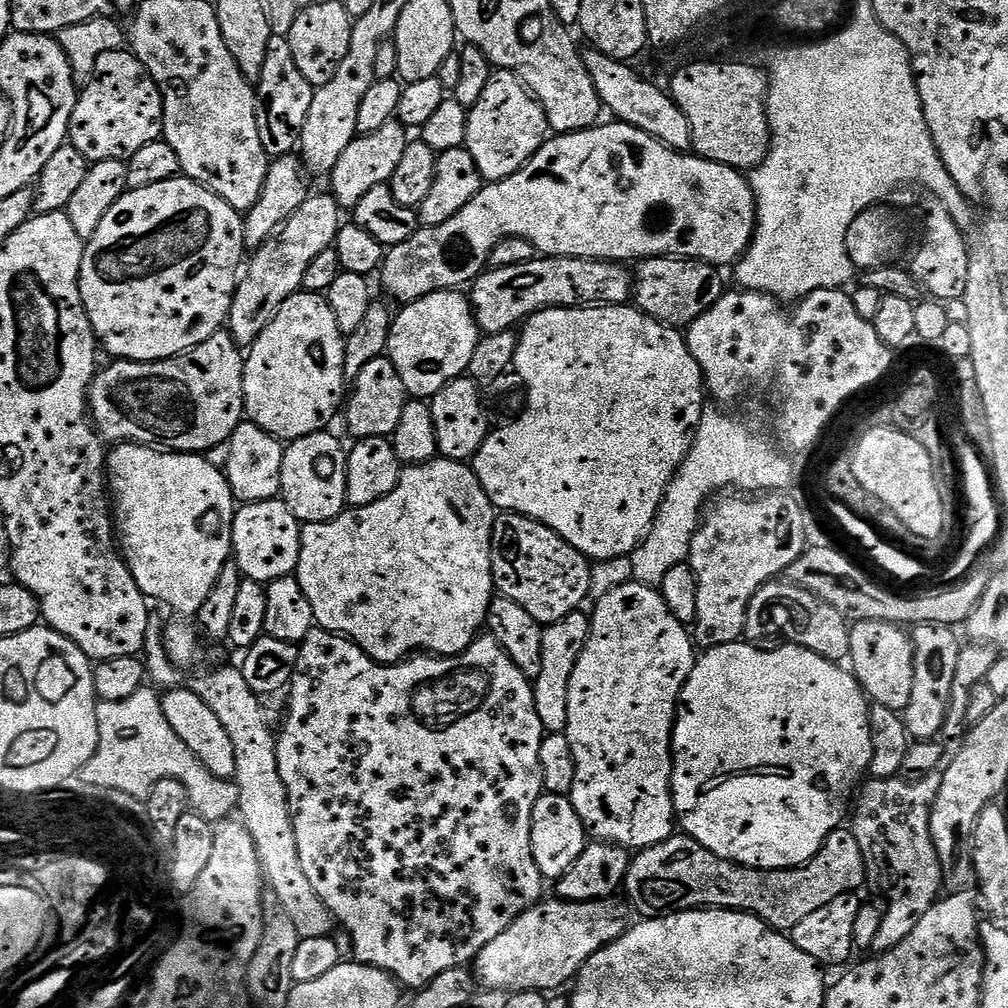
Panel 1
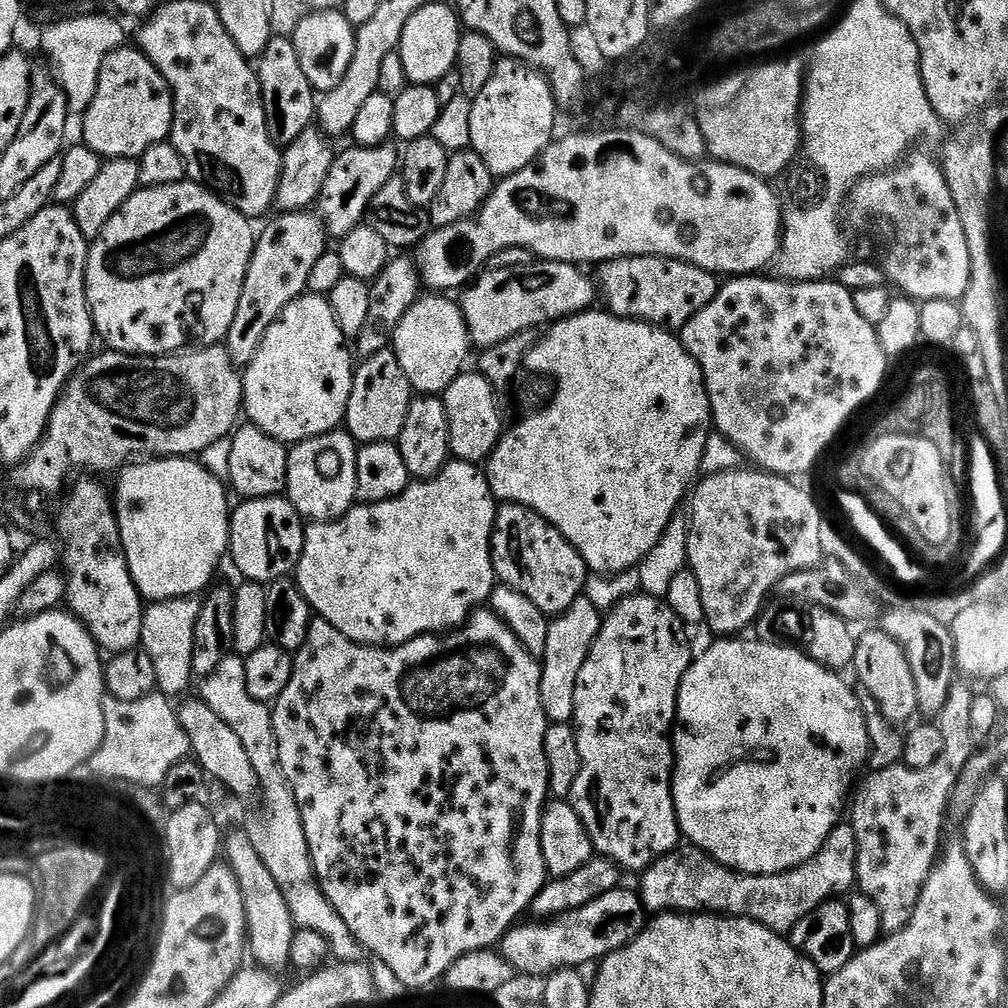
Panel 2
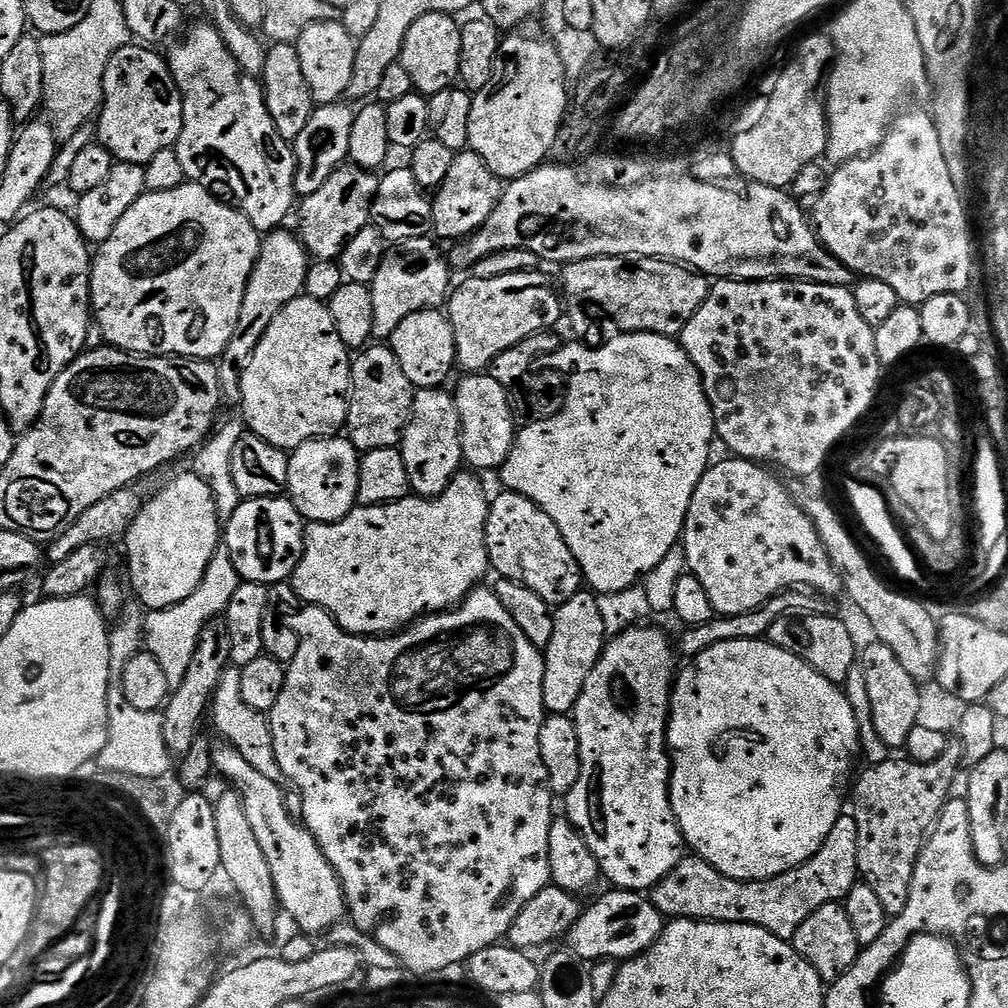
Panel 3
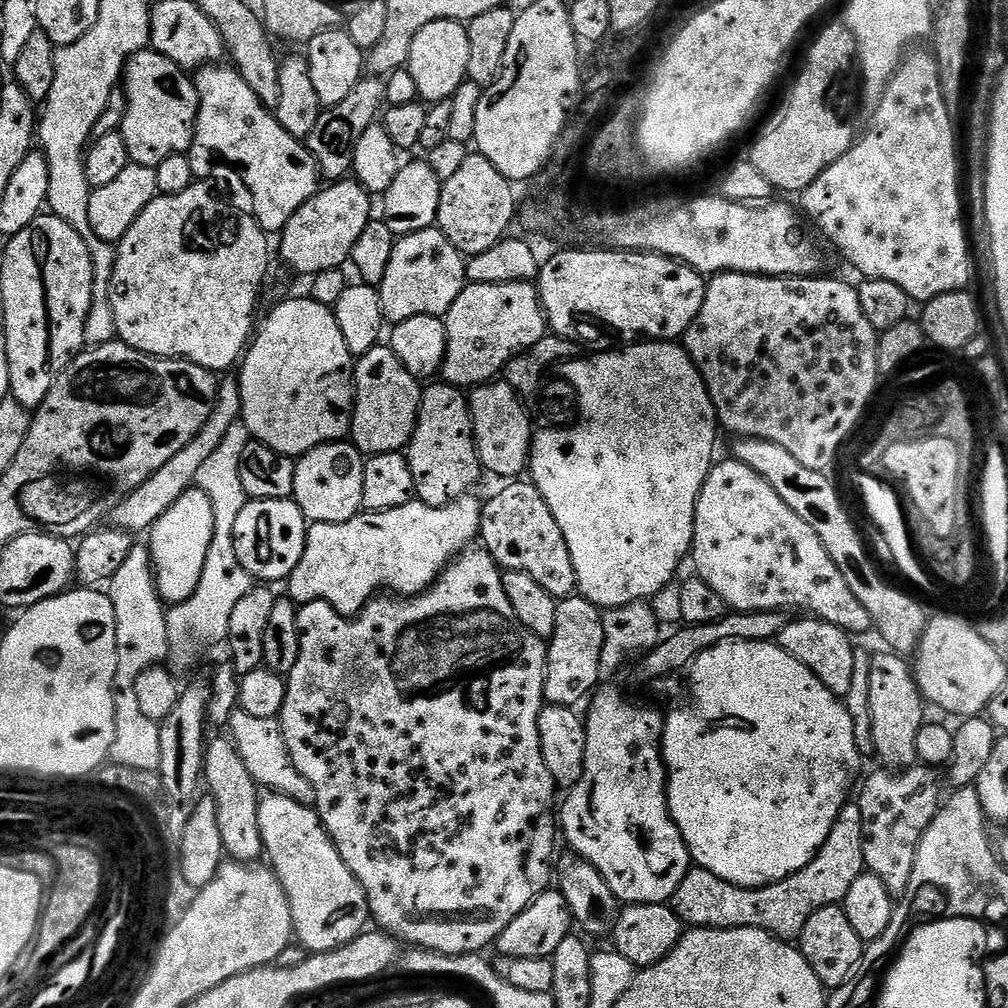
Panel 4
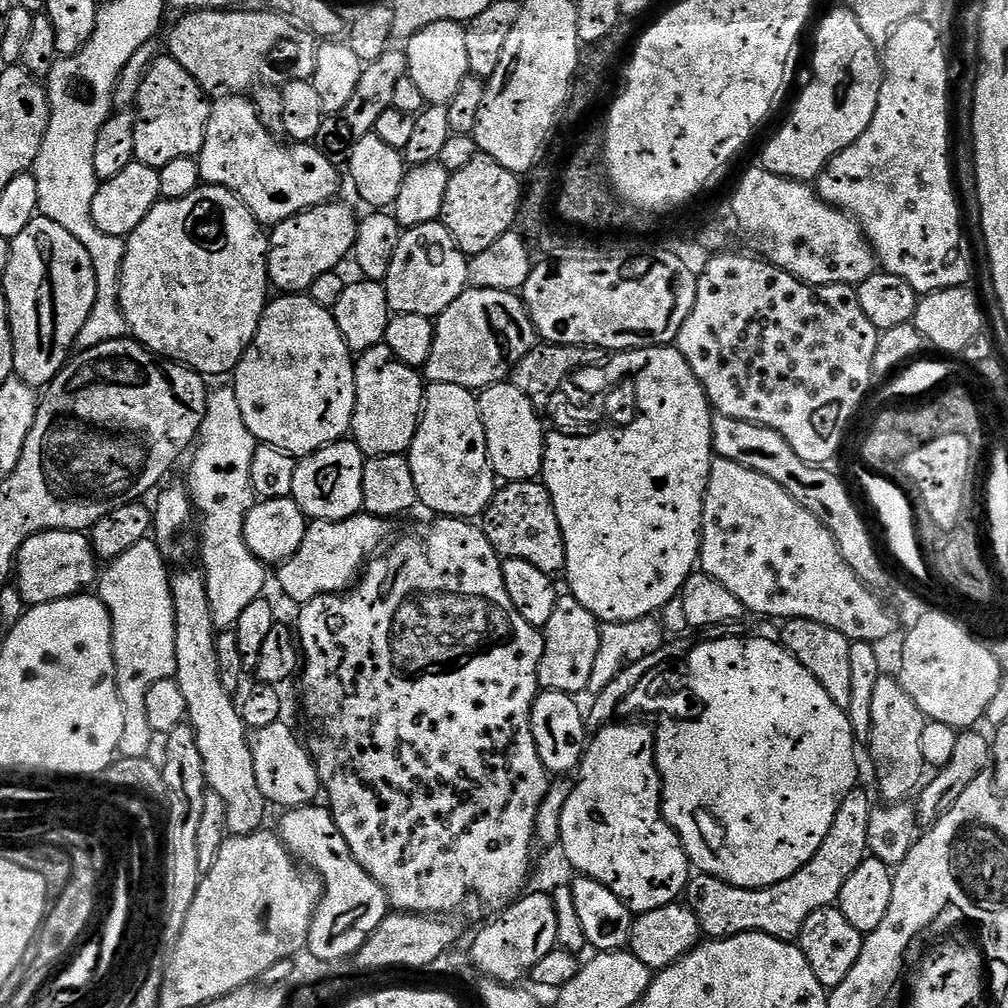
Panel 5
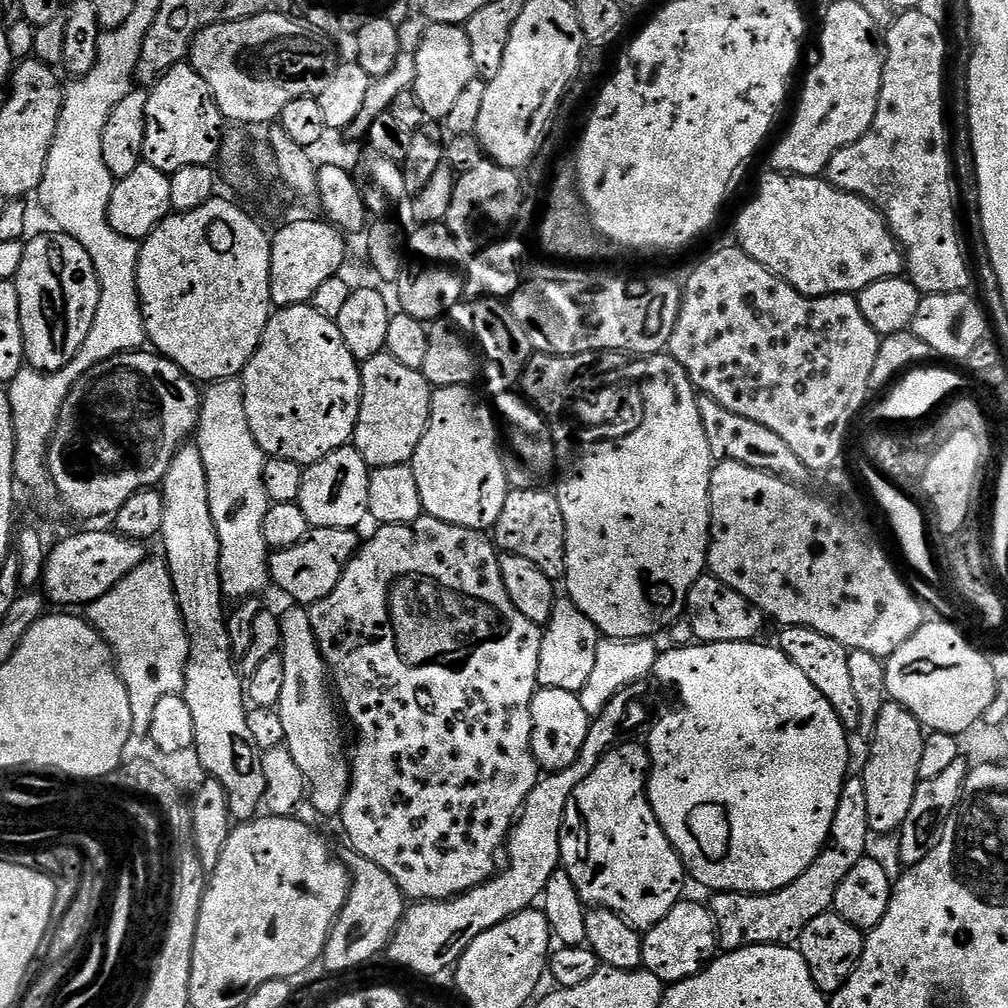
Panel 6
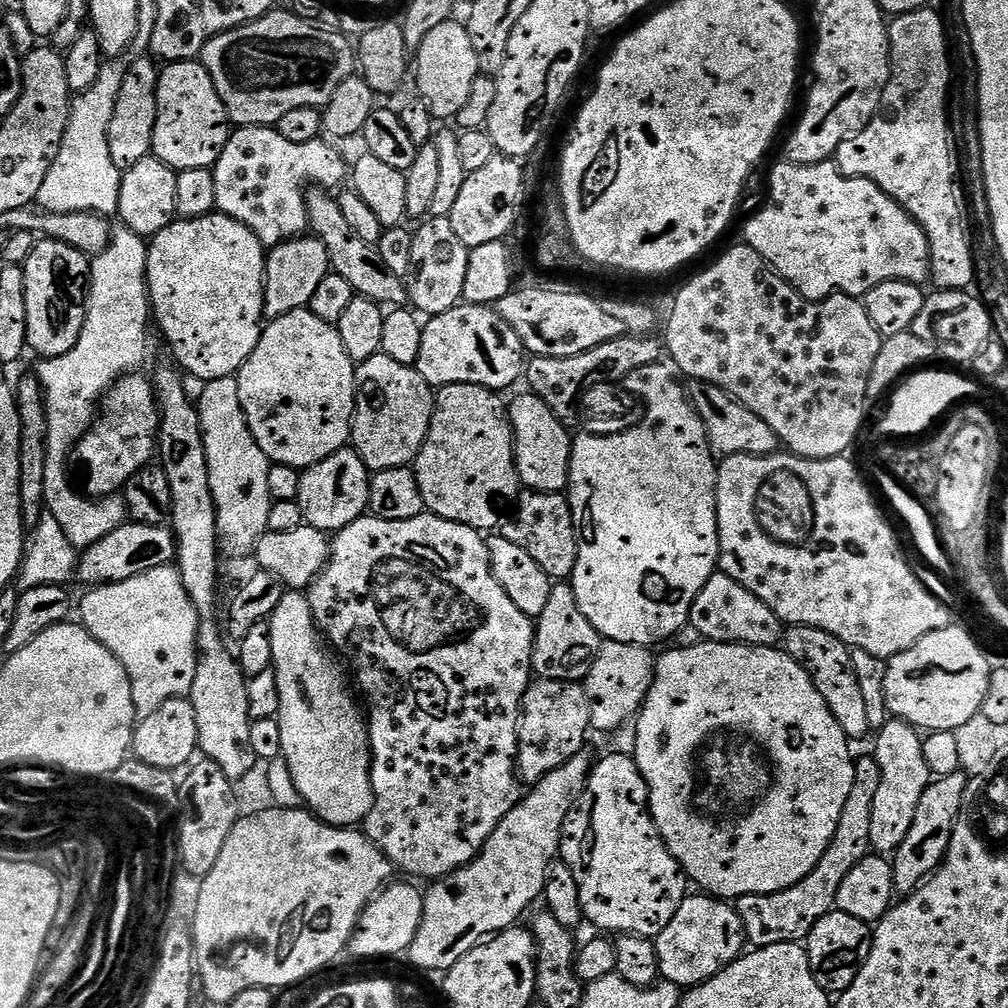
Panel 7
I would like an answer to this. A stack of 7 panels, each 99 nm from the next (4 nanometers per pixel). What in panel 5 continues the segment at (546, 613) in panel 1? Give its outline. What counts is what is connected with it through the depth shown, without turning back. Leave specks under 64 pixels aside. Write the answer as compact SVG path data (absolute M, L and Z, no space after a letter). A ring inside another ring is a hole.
M536 480L505 483L484 512L482 527L497 556L530 562L530 566L538 566L538 570L550 577L555 577L556 572L564 572L564 535L558 526L558 514L552 505L552 495L544 489L543 483Z

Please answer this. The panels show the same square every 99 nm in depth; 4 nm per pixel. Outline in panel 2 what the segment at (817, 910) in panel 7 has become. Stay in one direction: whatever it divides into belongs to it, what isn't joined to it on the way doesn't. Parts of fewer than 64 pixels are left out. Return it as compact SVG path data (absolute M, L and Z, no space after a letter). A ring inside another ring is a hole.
M841 822L837 824L835 830L830 834L830 838L826 838L826 842L822 846L822 850L818 850L818 854L814 854L814 858L810 858L802 866L792 868L788 872L779 872L778 874L762 874L755 876L754 874L746 874L738 872L735 868L727 868L725 864L719 864L709 852L704 852L700 848L691 846L678 846L670 854L666 854L662 858L658 858L651 864L649 868L644 869L639 877L640 888L638 887L638 895L644 902L644 907L652 914L719 914L721 916L730 916L741 920L752 920L756 924L766 926L771 932L779 932L781 934L791 933L794 926L798 926L798 922L802 922L802 918L806 918L806 914L810 914L814 910L818 910L818 906L822 906L828 900L834 900L843 897L843 892L851 893L857 887L856 883L856 859L858 858L858 838L854 834L851 823Z

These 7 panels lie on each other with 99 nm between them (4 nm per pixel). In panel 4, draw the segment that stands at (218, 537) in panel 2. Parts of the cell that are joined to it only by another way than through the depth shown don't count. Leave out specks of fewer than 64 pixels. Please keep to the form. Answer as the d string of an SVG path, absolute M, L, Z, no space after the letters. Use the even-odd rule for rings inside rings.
M192 487L147 533L146 547L155 572L156 590L162 601L169 605L189 600L202 578L202 566L206 566L206 550L210 550L210 538L214 532L214 510L206 494Z

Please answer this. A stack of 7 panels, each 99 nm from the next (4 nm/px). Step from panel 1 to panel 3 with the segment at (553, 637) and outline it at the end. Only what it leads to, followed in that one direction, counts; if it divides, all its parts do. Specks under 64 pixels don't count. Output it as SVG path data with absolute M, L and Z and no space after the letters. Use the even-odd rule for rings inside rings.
M581 590L570 598L570 602L559 605L554 612L554 634L550 634L548 647L544 653L544 681L542 682L542 698L545 709L552 714L568 714L573 711L582 694L582 686L586 686L586 678L590 678L590 670L598 662L600 653L604 651L606 633L602 622L602 613L598 611L596 596L591 591Z

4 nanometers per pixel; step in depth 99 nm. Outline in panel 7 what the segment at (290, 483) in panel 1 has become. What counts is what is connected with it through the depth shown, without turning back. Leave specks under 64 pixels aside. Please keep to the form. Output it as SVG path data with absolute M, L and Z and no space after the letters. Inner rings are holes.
M355 450L330 454L300 477L299 506L303 519L325 534L335 534L368 512L370 473Z

